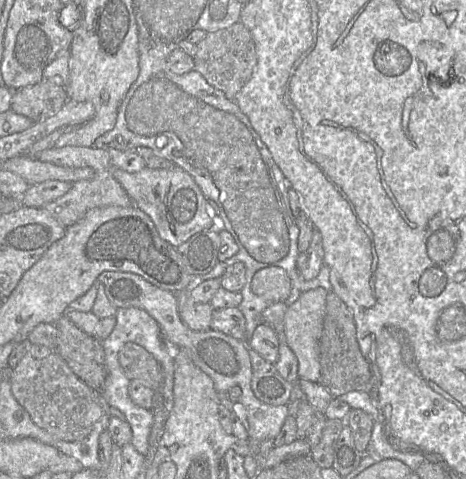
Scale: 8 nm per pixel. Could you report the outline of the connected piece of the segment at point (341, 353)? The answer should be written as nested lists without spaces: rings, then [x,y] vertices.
[[[332,291],[326,297],[325,316],[319,339],[321,375],[318,384],[324,386],[333,398],[351,391],[369,393],[372,389],[369,365],[362,356],[357,339],[352,312]]]

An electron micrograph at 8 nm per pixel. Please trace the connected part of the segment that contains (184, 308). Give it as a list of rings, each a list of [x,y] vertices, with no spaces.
[[[190,288],[177,292],[175,296],[179,316],[189,329],[195,332],[210,329],[214,309],[209,303],[196,303],[190,295]]]

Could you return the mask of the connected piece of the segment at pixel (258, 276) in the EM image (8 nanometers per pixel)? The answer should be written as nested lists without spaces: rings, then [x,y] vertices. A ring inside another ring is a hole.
[[[269,266],[254,274],[251,291],[265,301],[284,302],[291,292],[291,281],[283,268]]]

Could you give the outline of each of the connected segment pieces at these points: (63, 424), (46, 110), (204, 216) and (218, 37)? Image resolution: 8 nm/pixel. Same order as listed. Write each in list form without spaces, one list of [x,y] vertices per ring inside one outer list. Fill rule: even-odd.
[[[28,350],[17,367],[9,369],[7,379],[13,396],[28,412],[31,420],[58,440],[75,442],[84,439],[90,434],[95,423],[107,414],[110,408],[100,392],[82,382],[56,352],[51,352],[43,359],[35,359]]]
[[[43,79],[13,91],[11,110],[36,123],[55,115],[68,100],[65,86],[57,80]]]
[[[178,166],[169,169],[148,167],[134,173],[112,168],[112,175],[127,192],[133,204],[153,221],[160,237],[178,247],[193,235],[210,230],[215,211],[208,204],[193,177]]]
[[[241,23],[206,33],[206,36],[196,44],[196,53],[193,57],[194,68],[209,85],[222,91],[225,96],[235,101],[237,93],[250,80],[257,64],[255,43],[249,30]]]

